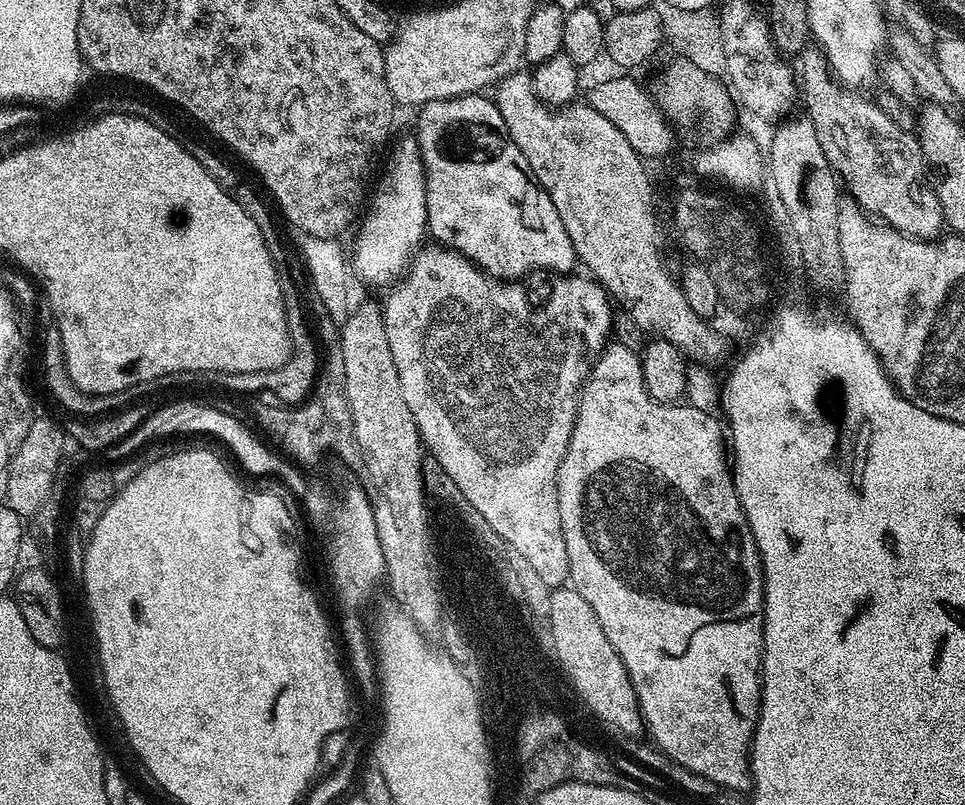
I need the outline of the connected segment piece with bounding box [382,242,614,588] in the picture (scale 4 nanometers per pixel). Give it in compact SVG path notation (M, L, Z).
M428 242L412 257L408 271L391 285L392 293L389 294L388 301L382 304L386 338L390 338L390 354L393 355L406 406L410 406L410 414L414 414L414 419L419 420L420 428L423 428L424 434L428 437L428 443L435 449L440 460L443 460L444 467L456 477L476 507L480 508L481 512L488 516L488 520L528 556L542 577L542 582L550 588L565 587L570 580L566 538L562 538L562 518L558 514L556 493L558 470L576 425L576 411L580 405L580 393L584 391L584 381L587 380L600 353L608 347L614 332L612 326L614 304L605 292L604 285L591 275L576 275L532 274L523 282L505 282L477 268L461 252L445 248L435 242Z

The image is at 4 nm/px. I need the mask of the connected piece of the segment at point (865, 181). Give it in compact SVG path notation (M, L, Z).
M804 47L798 55L798 62L798 88L802 93L802 108L803 104L805 108L803 111L813 124L826 161L838 177L843 191L852 195L849 197L863 212L903 236L935 241L945 231L946 225L942 206L932 193L931 187L926 186L926 165L919 140L909 129L907 132L906 129L899 128L874 101L867 100L859 91L844 87L832 75L832 67L819 47Z

